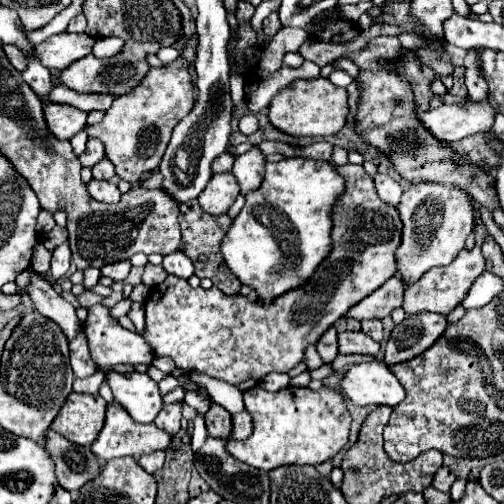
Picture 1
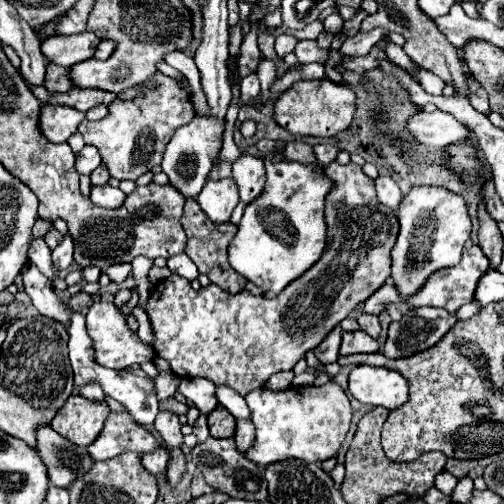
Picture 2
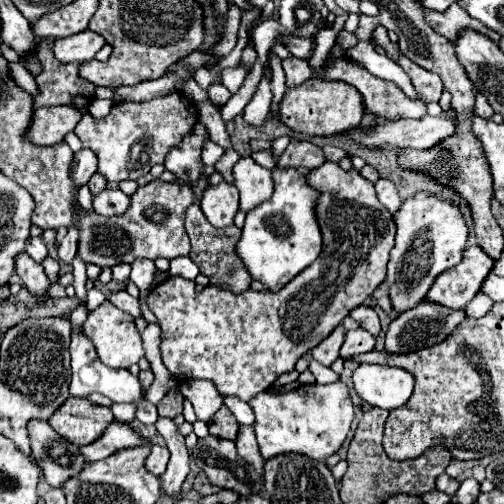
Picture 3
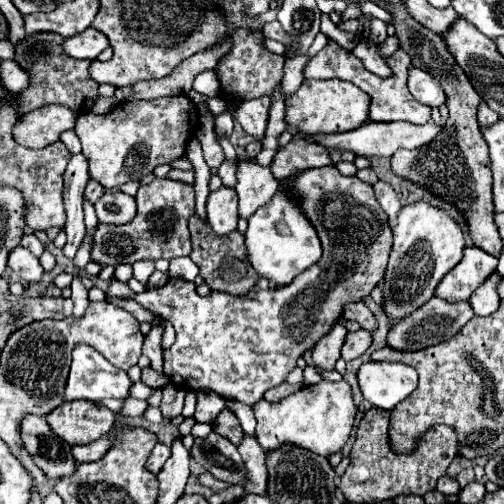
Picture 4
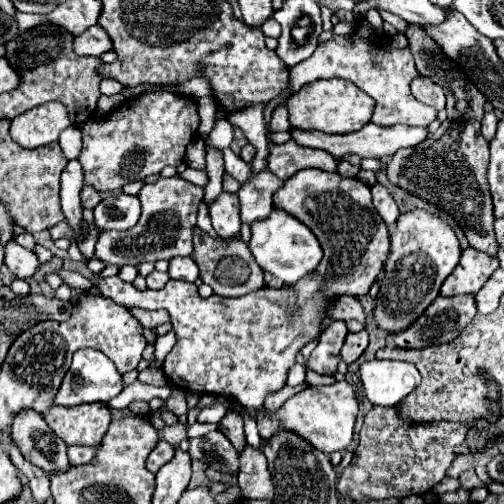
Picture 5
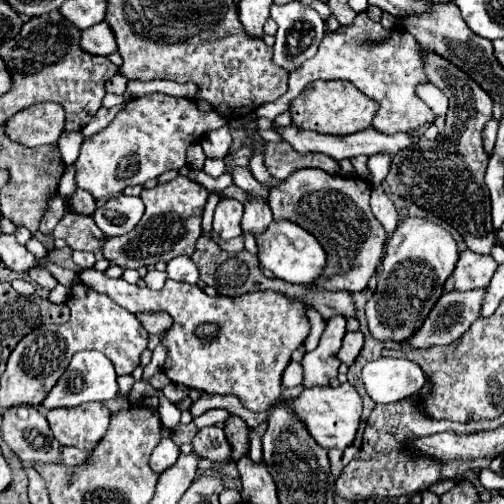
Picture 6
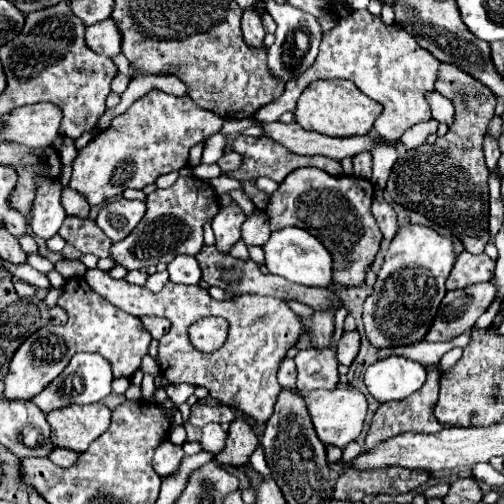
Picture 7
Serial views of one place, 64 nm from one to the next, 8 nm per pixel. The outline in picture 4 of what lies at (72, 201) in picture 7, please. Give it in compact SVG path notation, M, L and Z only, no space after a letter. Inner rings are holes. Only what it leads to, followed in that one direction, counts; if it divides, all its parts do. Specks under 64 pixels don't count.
M90 180L88 186L86 186L86 190L84 190L84 200L90 202L90 204L96 204L102 194L104 194L104 188L100 188L100 184L96 184L94 180Z

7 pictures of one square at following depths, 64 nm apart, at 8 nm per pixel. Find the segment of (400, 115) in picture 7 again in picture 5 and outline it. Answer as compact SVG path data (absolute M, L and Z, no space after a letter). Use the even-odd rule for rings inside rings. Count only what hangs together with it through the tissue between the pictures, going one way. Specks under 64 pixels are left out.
M362 20L356 24L356 30L352 34L334 36L328 42L322 42L308 60L296 64L296 68L290 70L290 86L292 94L296 94L308 82L344 78L354 82L360 90L364 90L370 98L376 100L376 108L372 114L374 124L382 128L390 128L394 124L428 126L436 120L436 110L428 108L412 96L410 84L416 76L420 74L416 70L410 46L386 50L386 44L380 44L380 32L372 28L368 20Z

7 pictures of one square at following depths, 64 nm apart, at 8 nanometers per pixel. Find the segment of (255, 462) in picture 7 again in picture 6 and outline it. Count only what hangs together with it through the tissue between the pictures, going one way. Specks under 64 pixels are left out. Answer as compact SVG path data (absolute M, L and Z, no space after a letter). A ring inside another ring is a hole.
M256 430L250 432L250 454L248 454L248 456L250 456L256 464L262 462L262 442L260 442Z

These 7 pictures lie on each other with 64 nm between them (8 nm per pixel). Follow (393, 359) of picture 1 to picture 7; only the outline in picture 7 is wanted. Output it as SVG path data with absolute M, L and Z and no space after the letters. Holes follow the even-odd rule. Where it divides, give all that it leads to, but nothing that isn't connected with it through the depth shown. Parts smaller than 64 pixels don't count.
M494 280L470 284L462 290L450 290L440 304L432 332L428 332L428 342L448 342L470 330L478 316L482 316L496 300L496 294L498 286Z

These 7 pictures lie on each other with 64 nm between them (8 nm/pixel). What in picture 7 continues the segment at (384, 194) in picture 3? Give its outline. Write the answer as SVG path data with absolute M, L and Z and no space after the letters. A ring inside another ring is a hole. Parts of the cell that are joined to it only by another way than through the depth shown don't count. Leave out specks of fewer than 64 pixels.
M376 190L374 194L374 202L372 202L372 214L380 226L380 232L384 236L386 242L390 242L396 232L398 232L398 226L396 226L396 214L392 210L392 206L384 200L382 196L382 190Z

